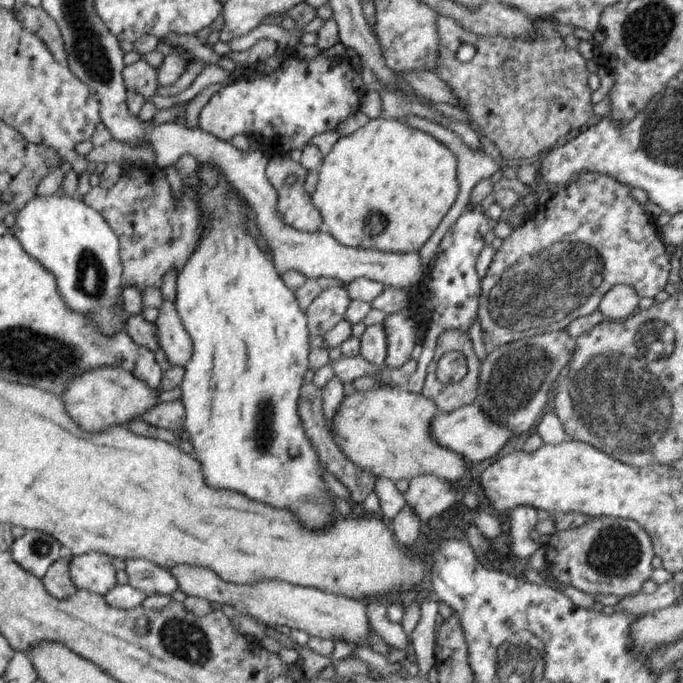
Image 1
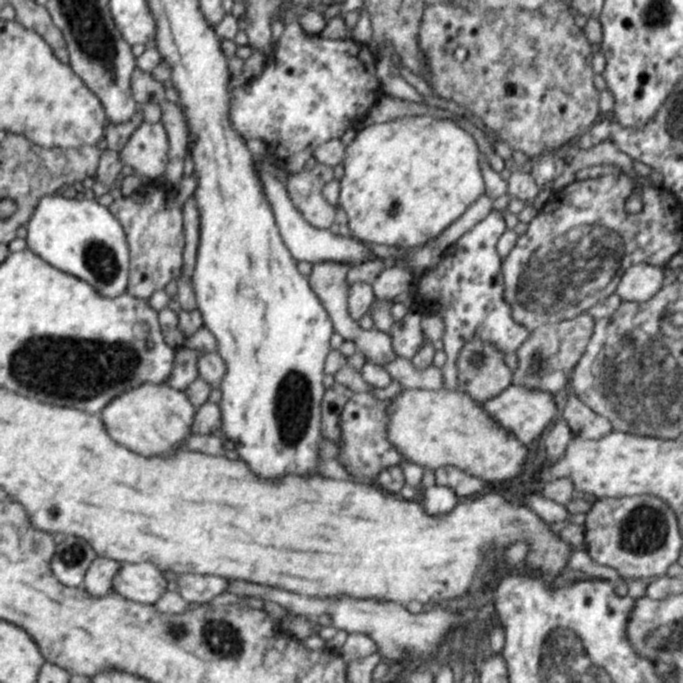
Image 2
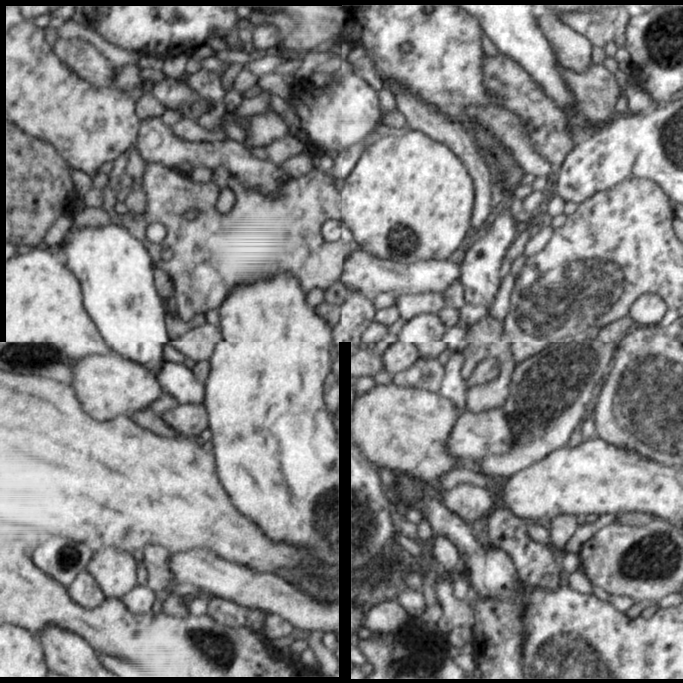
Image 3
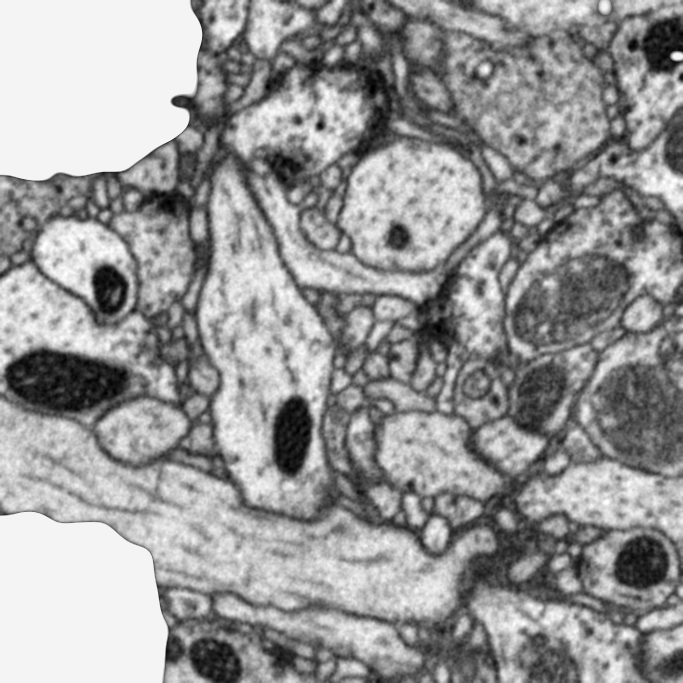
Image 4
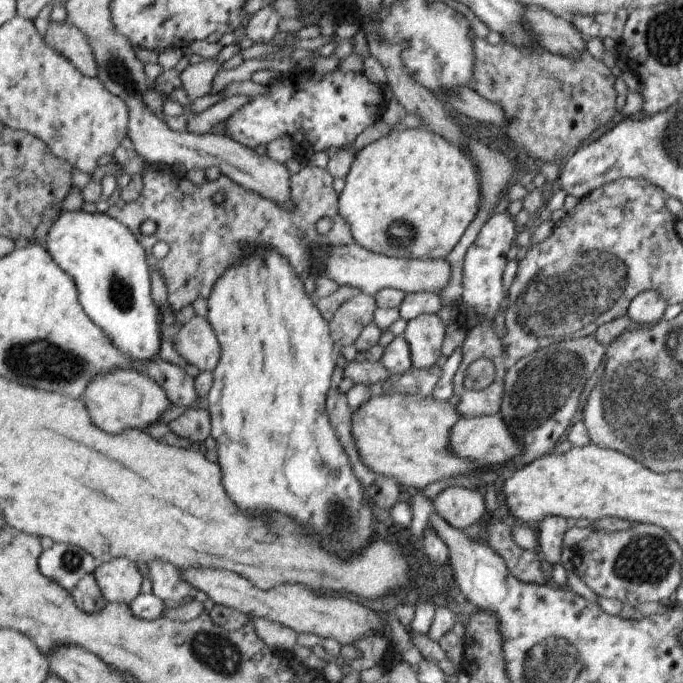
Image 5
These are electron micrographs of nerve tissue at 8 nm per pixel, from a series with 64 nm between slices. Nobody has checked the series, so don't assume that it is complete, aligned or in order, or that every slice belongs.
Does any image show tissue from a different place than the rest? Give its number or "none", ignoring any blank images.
none

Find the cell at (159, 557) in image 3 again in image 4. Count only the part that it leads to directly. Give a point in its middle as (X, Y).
(188, 606)

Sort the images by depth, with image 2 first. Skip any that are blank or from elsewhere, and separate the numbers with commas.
2, 4, 1, 5, 3

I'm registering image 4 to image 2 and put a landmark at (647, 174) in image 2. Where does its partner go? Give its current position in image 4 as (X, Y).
(651, 206)

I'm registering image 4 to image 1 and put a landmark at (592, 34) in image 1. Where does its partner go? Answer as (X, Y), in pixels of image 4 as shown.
(610, 47)

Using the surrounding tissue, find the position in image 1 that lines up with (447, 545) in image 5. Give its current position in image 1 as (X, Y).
(418, 537)

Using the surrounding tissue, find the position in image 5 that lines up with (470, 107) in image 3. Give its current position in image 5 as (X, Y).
(471, 103)

